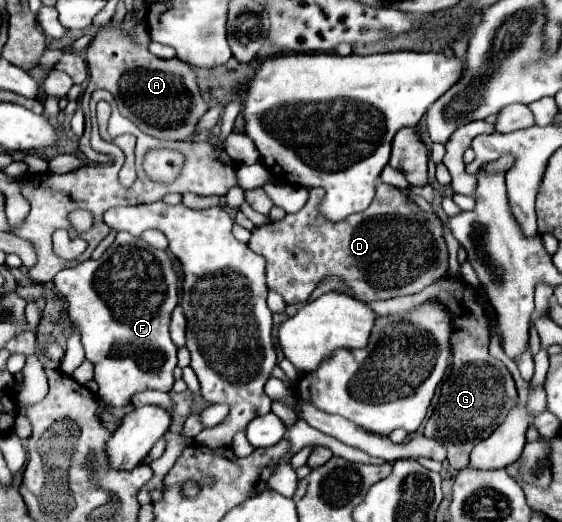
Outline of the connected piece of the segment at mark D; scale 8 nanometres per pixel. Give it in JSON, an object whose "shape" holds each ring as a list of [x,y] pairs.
{"shape":[[[379,183],[375,199],[369,209],[351,215],[343,221],[331,223],[319,213],[323,199],[323,189],[309,189],[309,199],[305,207],[293,215],[285,215],[279,221],[273,221],[265,227],[255,227],[251,231],[249,249],[263,255],[267,261],[267,287],[277,291],[285,303],[305,303],[317,283],[327,275],[339,275],[345,279],[349,289],[353,289],[355,299],[369,303],[379,299],[391,299],[399,295],[413,295],[439,281],[447,273],[447,245],[443,239],[443,223],[435,213],[419,209],[407,195],[391,185]]]}

